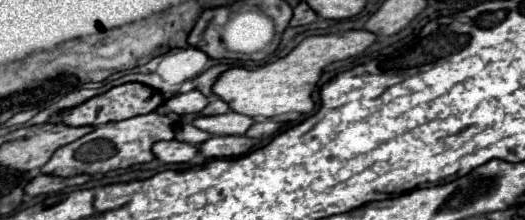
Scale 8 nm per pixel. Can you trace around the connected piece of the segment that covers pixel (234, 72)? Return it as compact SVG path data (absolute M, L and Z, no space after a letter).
M351 30L351 32L345 32L343 36L337 36L337 34L309 36L289 56L273 64L265 64L257 70L245 70L245 68L227 70L215 82L213 92L221 100L225 100L233 112L239 112L251 118L275 118L289 112L307 116L315 108L313 90L321 78L323 68L331 62L345 60L365 52L375 40L377 36L367 30Z

